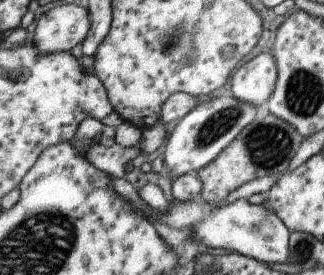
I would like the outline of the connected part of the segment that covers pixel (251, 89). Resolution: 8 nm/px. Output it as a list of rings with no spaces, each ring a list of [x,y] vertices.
[[[271,49],[247,60],[229,80],[231,86],[227,92],[237,100],[258,109],[264,107],[275,84],[275,60]]]

